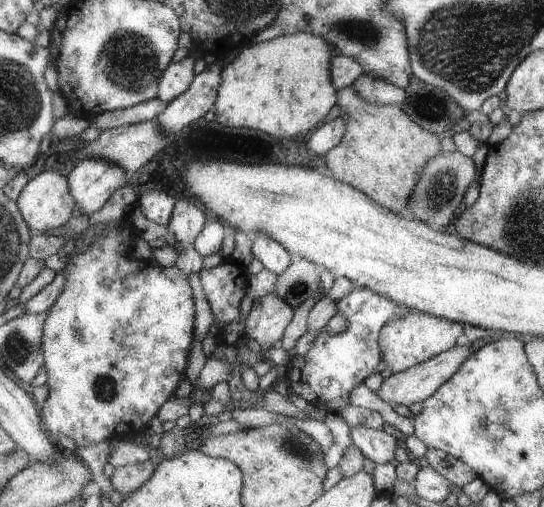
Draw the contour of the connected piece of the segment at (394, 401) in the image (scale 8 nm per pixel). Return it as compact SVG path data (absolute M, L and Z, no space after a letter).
M458 344L453 349L447 350L437 357L431 358L426 362L413 366L408 370L399 373L384 374L384 382L380 390L376 393L381 400L390 403L392 406L406 405L407 407L414 402L423 403L430 398L443 384L452 378L456 371L462 368L462 365L474 354L472 345Z

